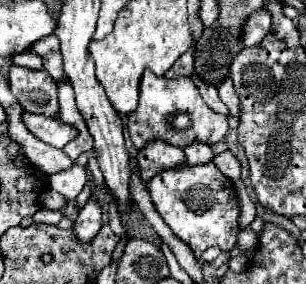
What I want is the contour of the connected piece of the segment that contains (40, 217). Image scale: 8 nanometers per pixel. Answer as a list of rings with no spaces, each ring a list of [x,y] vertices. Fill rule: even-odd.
[[[44,208],[38,210],[32,217],[35,223],[46,223],[56,225],[62,218],[61,211],[46,210]]]

